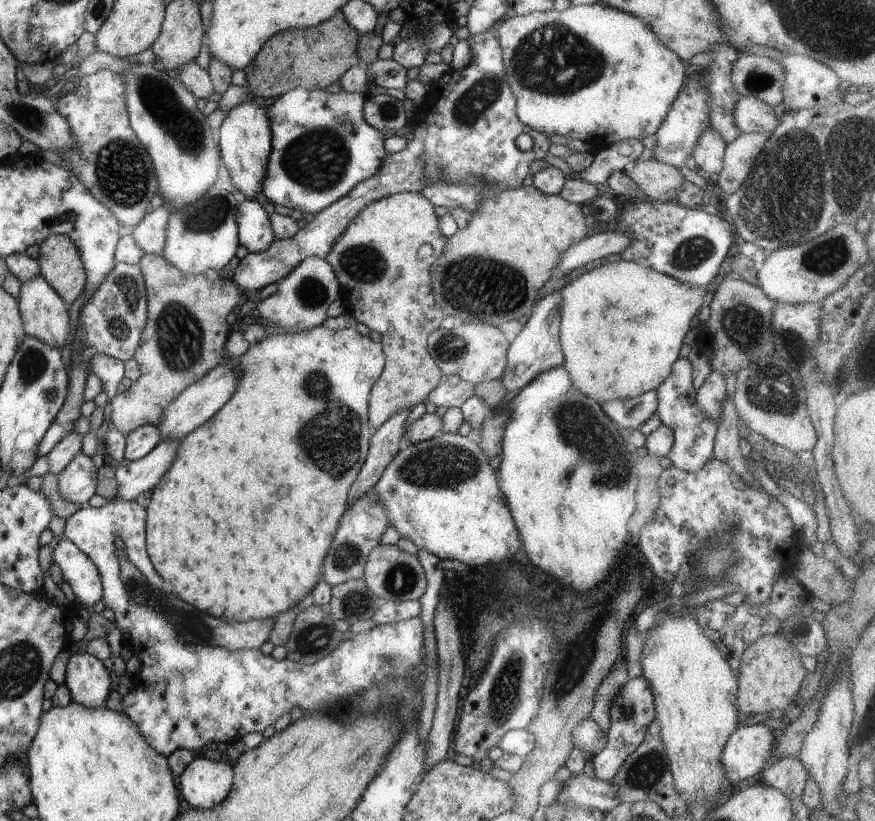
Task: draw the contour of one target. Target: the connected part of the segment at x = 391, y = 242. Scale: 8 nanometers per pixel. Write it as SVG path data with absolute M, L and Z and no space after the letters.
M401 191L368 204L351 219L323 258L339 281L341 299L347 303L347 312L357 323L365 325L368 330L375 330L381 337L384 367L368 394L368 424L376 429L397 411L423 403L442 375L426 349L426 338L432 330L439 328L443 320L441 310L433 304L429 270L442 253L446 238L439 230L438 217L432 207L424 196L411 191Z

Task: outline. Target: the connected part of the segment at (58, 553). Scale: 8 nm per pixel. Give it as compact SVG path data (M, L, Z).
M62 538L52 552L52 563L59 567L62 579L69 584L76 602L93 606L102 598L102 584L91 559L72 542Z

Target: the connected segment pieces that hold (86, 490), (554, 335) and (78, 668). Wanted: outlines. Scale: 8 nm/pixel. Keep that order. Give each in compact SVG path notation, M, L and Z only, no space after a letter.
M82 452L76 453L69 464L56 474L60 497L79 506L87 504L95 494L98 467L94 460Z
M560 290L543 295L531 307L531 314L519 334L508 344L506 365L500 376L506 392L517 390L531 382L539 373L561 366L564 356L560 346Z
M87 653L67 657L64 683L70 692L71 701L85 708L105 707L109 689L110 671L103 663Z

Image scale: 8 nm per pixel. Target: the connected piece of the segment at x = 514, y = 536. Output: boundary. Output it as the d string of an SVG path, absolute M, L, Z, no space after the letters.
M443 433L426 441L402 445L401 449L397 451L397 454L395 454L389 461L389 464L383 469L379 480L373 486L379 495L379 503L383 503L383 506L386 508L386 517L388 518L389 526L391 525L396 528L400 538L403 537L411 540L417 549L423 549L434 554L440 561L457 560L457 562L465 562L469 566L475 566L475 564L481 564L483 566L483 564L495 564L495 562L501 562L501 560L513 556L519 550L519 546L521 546L518 530L514 525L503 493L499 490L496 471L493 471L489 467L488 461L489 459L483 454L477 443L458 433Z

